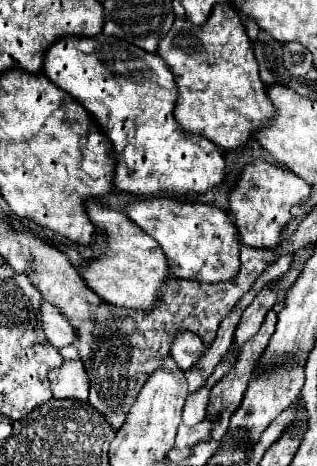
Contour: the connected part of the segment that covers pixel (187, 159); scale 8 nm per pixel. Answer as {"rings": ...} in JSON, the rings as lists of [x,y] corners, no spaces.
{"rings":[[[103,32],[93,38],[67,36],[45,52],[43,74],[83,104],[111,140],[115,150],[113,184],[119,190],[137,196],[203,194],[223,180],[221,150],[203,136],[185,132],[173,118],[177,86],[159,56]]]}

